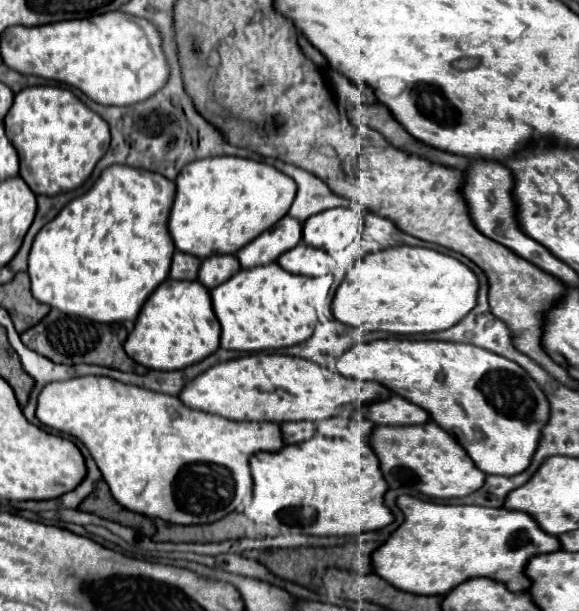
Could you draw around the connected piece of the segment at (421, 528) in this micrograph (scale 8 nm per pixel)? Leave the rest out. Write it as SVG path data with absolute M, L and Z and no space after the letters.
M400 495L398 507L406 519L390 535L390 539L374 551L374 573L378 573L394 587L416 595L446 595L452 587L474 577L496 579L506 583L510 591L528 591L532 585L524 575L528 559L534 555L558 551L562 547L558 537L548 535L536 527L536 521L524 511L432 503L412 495Z

